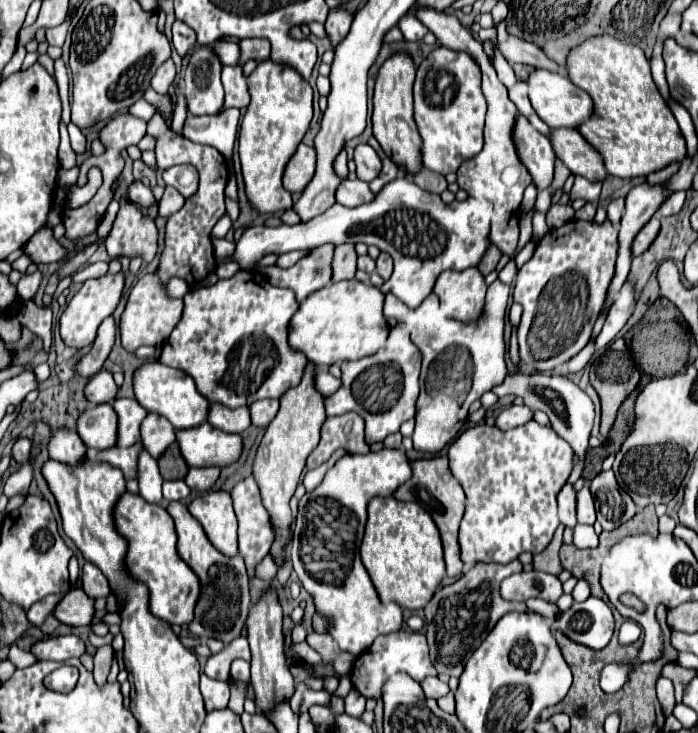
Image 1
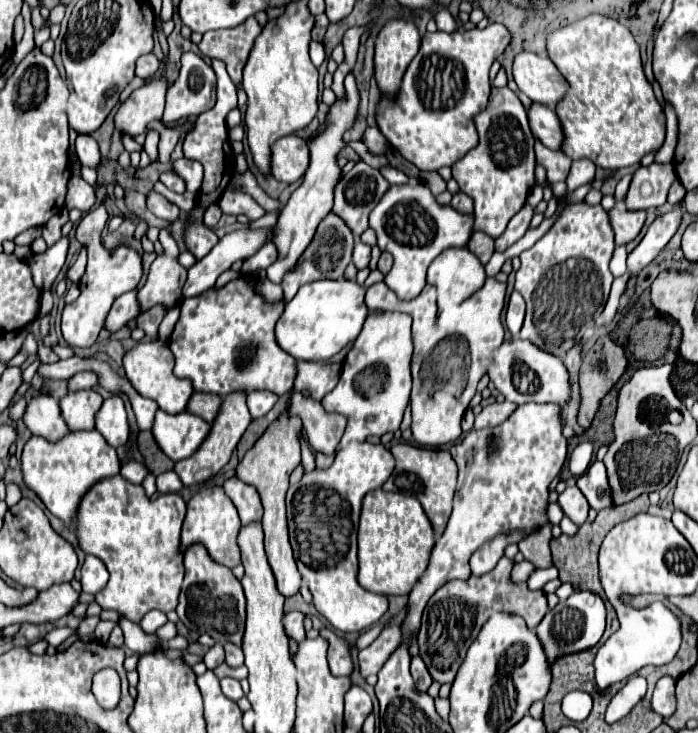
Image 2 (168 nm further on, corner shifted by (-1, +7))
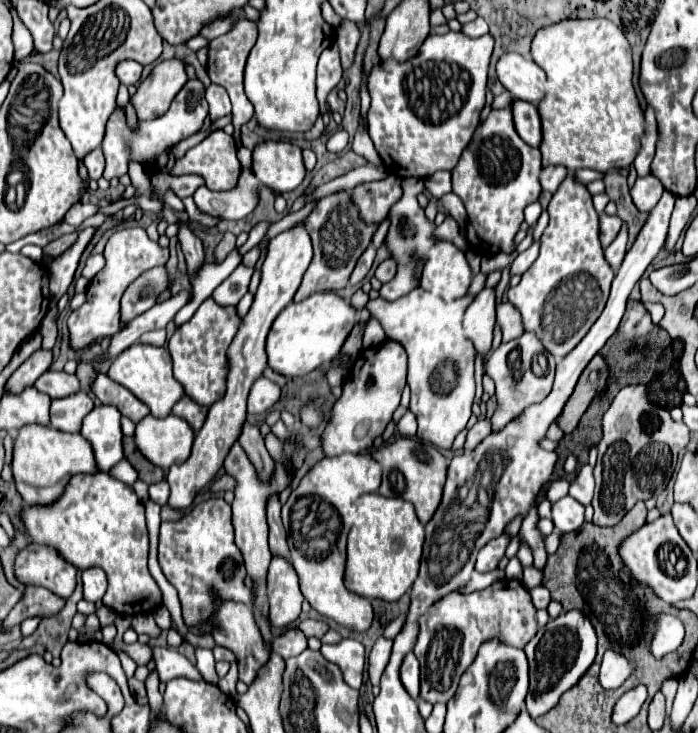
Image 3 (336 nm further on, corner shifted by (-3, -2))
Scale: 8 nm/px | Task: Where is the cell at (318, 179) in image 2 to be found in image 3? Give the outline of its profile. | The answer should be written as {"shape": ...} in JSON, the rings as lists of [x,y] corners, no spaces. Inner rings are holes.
{"shape":[[[302,224],[278,234],[276,238],[270,240],[268,244],[268,254],[262,264],[262,278],[260,286],[254,294],[254,302],[248,310],[248,314],[242,318],[242,324],[234,336],[234,342],[228,348],[228,374],[226,374],[226,394],[210,406],[208,418],[200,432],[194,438],[192,454],[190,458],[180,464],[172,466],[168,472],[168,484],[170,484],[170,498],[168,506],[186,510],[194,496],[201,489],[210,484],[216,476],[216,472],[222,468],[222,462],[230,450],[230,446],[238,438],[238,430],[242,430],[242,422],[246,420],[246,398],[250,392],[250,386],[256,378],[262,376],[262,370],[266,368],[266,334],[274,322],[274,318],[292,302],[300,280],[312,260],[312,242],[310,236],[306,234],[306,228]]]}

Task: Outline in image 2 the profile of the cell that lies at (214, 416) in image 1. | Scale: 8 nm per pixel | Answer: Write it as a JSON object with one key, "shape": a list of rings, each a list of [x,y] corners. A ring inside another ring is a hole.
{"shape":[[[194,393],[188,403],[188,411],[200,415],[208,423],[212,423],[218,417],[220,407],[222,407],[222,397],[210,393]]]}

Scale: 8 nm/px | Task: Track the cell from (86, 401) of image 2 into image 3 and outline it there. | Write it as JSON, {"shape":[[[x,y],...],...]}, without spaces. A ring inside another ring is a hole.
{"shape":[[[78,390],[76,394],[52,400],[52,404],[50,404],[50,426],[54,424],[54,428],[62,430],[62,432],[78,432],[82,418],[92,408],[94,408],[94,400],[84,390]]]}

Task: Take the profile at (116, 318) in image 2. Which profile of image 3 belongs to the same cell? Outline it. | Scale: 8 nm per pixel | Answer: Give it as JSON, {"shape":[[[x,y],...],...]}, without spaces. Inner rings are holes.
{"shape":[[[156,266],[140,274],[122,296],[122,324],[134,320],[158,300],[158,294],[168,290],[168,270],[166,266]]]}

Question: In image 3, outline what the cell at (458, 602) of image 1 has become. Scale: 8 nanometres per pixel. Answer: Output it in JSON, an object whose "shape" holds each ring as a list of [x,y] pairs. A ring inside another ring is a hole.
{"shape":[[[504,578],[472,594],[446,594],[418,618],[418,638],[412,652],[420,660],[420,698],[430,704],[448,702],[482,642],[496,638],[506,646],[524,648],[536,630],[536,608],[518,580]]]}

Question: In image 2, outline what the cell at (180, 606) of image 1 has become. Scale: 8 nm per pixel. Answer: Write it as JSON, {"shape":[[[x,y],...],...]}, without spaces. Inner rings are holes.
{"shape":[[[122,475],[98,481],[98,485],[86,493],[84,501],[80,503],[80,513],[76,515],[74,529],[82,551],[96,555],[110,573],[108,585],[96,595],[96,603],[102,609],[118,611],[130,621],[138,623],[152,609],[168,613],[178,607],[180,587],[184,579],[184,565],[180,553],[180,527],[184,515],[186,515],[186,503],[178,493],[146,497],[142,485],[130,483]]]}

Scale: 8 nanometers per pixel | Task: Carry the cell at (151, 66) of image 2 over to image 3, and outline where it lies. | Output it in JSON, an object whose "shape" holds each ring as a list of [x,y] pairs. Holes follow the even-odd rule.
{"shape":[[[124,60],[116,66],[116,76],[122,84],[130,86],[130,84],[136,84],[140,80],[140,74],[142,74],[142,66],[134,60]]]}

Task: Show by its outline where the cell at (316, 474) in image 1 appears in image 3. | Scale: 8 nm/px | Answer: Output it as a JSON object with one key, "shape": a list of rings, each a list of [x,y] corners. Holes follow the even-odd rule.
{"shape":[[[386,340],[374,348],[362,350],[344,384],[342,398],[334,404],[332,416],[324,430],[322,448],[328,458],[342,452],[366,452],[372,448],[376,436],[380,436],[386,424],[392,420],[394,410],[400,404],[400,394],[406,384],[406,350],[394,340]]]}

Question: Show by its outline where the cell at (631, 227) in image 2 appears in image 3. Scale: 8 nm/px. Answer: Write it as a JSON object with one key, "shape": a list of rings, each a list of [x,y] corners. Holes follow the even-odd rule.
{"shape":[[[600,214],[600,244],[602,248],[606,248],[620,232],[622,228],[622,220],[618,216],[608,216],[608,214]]]}

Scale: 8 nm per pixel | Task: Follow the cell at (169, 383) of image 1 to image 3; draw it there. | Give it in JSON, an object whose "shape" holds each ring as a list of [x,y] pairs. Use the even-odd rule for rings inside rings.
{"shape":[[[132,344],[130,348],[126,348],[122,354],[118,354],[114,358],[106,376],[112,378],[114,382],[122,384],[124,388],[128,388],[158,418],[164,418],[168,412],[172,412],[174,402],[178,402],[178,398],[184,396],[182,386],[172,376],[172,362],[170,362],[170,354],[168,354],[166,346],[158,348],[158,346],[150,346],[150,344]]]}

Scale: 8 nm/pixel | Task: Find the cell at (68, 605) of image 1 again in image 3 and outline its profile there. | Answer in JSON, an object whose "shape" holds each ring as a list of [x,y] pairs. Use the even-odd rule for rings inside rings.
{"shape":[[[26,584],[22,598],[12,608],[8,618],[4,620],[4,628],[12,628],[12,626],[20,624],[28,616],[40,616],[40,618],[52,616],[52,614],[60,612],[62,606],[64,606],[64,598],[50,594],[50,590],[42,590],[42,586],[34,588],[32,584]]]}

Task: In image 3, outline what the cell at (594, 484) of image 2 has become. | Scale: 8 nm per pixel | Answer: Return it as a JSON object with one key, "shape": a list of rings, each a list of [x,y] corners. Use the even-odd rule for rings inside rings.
{"shape":[[[584,464],[578,468],[578,474],[570,482],[570,496],[576,498],[580,504],[590,504],[594,494],[594,476],[592,476],[592,466]]]}

